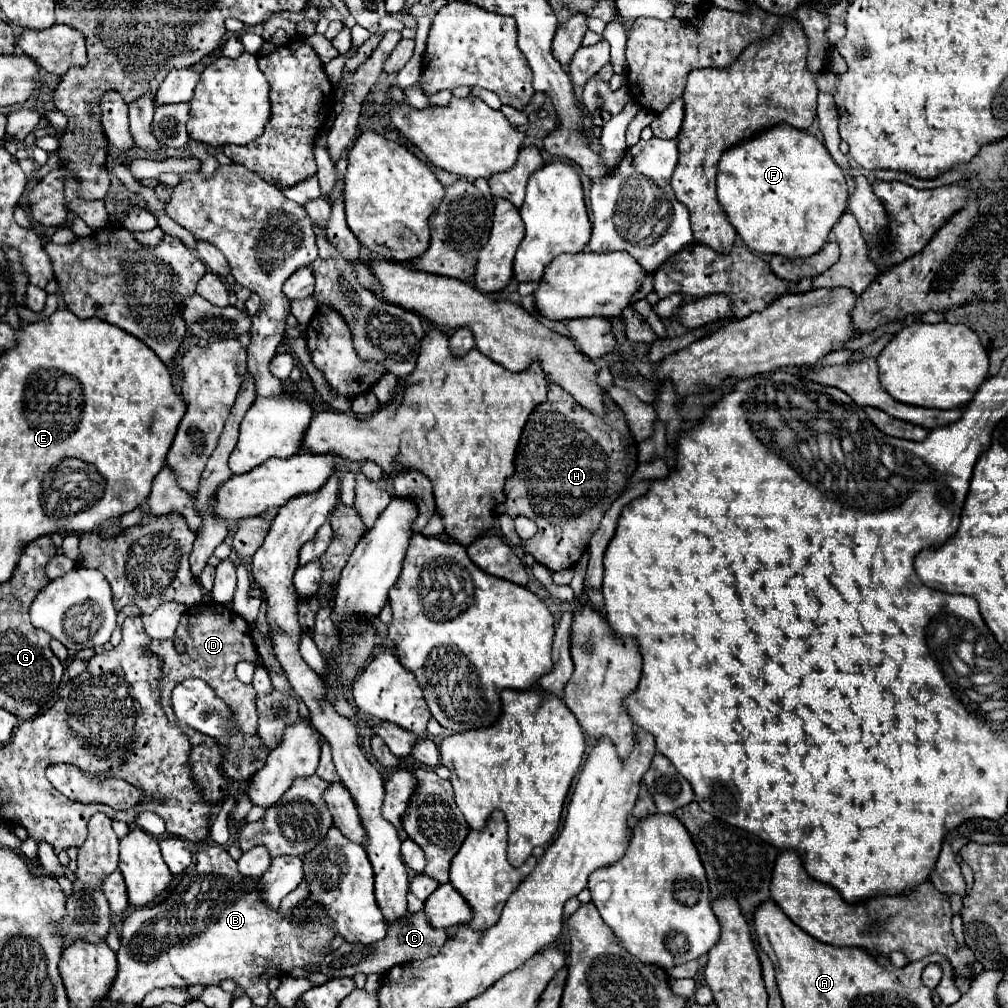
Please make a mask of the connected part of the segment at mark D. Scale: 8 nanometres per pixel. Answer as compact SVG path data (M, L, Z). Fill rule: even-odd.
M205 603L205 605L189 607L181 615L181 623L175 631L175 639L163 639L159 641L159 645L153 645L155 641L151 641L149 645L149 649L161 659L163 677L157 681L157 687L161 691L159 701L165 715L169 717L171 689L183 679L197 677L197 679L203 679L217 693L217 697L221 697L227 703L227 707L233 711L235 727L245 735L255 735L257 733L257 709L255 709L257 693L253 685L243 685L235 675L235 665L239 661L249 661L251 665L257 665L257 647L253 645L253 639L251 639L251 625L235 611L227 609L225 605ZM175 639L183 641L185 645L183 653L175 649Z

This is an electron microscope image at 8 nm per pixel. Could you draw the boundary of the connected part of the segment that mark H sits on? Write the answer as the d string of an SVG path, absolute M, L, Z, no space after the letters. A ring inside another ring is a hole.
M557 383L549 385L549 399L533 409L529 421L521 433L521 445L515 455L515 473L507 477L505 501L495 505L497 513L507 513L511 517L525 515L539 527L535 537L525 541L525 549L535 557L537 563L545 565L549 571L571 569L581 553L587 549L591 535L599 529L605 511L611 507L615 497L623 491L627 479L637 467L637 441L633 439L623 411L605 393L603 397L605 413L597 415L581 407L571 393L567 393Z

